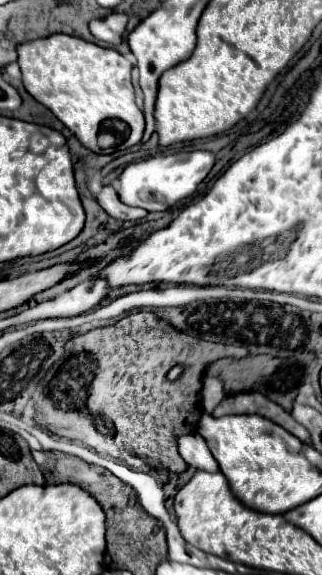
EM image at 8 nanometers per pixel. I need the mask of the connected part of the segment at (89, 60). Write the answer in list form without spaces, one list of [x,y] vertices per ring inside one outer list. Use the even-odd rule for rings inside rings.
[[[50,34],[40,40],[22,42],[16,52],[22,82],[28,94],[52,110],[54,116],[66,124],[86,148],[94,152],[116,152],[126,150],[142,140],[144,116],[134,104],[134,88],[130,82],[132,64],[120,52],[68,34]],[[106,118],[124,120],[130,126],[130,136],[126,142],[104,150],[98,146],[98,134],[100,124]]]

